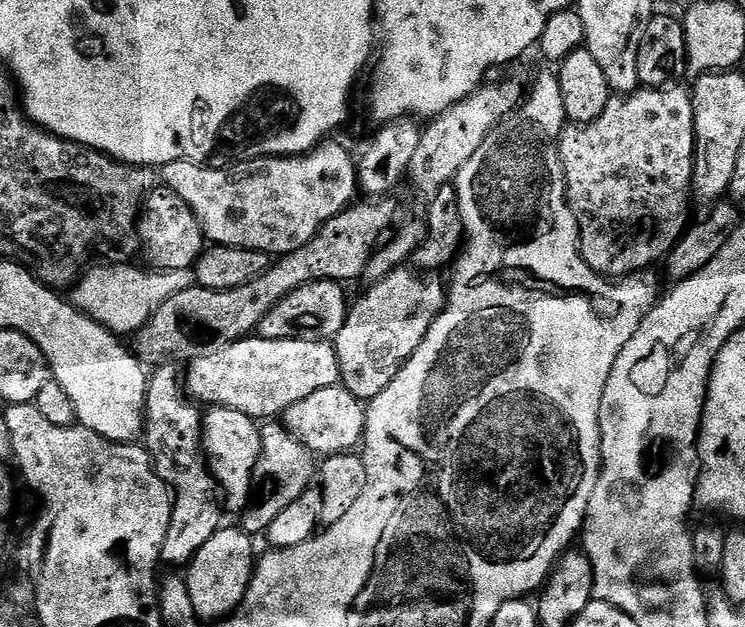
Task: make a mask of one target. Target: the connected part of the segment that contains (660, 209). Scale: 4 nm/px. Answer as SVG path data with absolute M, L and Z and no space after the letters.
M679 83L667 85L663 88L645 88L643 86L635 92L616 94L608 99L606 108L598 118L589 124L569 123L558 137L558 159L564 167L564 181L568 183L568 204L572 208L574 218L580 227L580 253L582 258L600 276L609 278L627 278L633 272L642 272L651 269L651 264L656 264L665 259L672 247L678 243L689 227L688 199L693 199L692 171L694 170L694 154L696 153L696 135L694 134L694 106L692 93L687 87L680 88Z

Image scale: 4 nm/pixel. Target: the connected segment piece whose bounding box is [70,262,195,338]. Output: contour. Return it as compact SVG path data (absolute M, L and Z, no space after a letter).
M116 262L104 267L108 268L89 267L71 289L70 300L91 320L96 320L121 338L139 332L166 298L195 285L195 273L191 269L172 272L154 270L148 274L128 262Z

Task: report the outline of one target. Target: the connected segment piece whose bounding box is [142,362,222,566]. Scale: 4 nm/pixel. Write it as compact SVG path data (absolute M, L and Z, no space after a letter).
M160 362L153 367L156 369L151 369L148 378L148 393L144 399L142 444L152 456L152 464L157 474L162 478L162 482L168 484L174 497L170 514L170 530L166 530L166 538L160 547L160 559L165 565L168 563L187 566L198 554L198 550L222 527L222 521L220 521L222 500L218 495L216 479L212 477L212 471L209 470L208 462L204 459L204 421L201 405L190 399L182 383L181 369L176 369L172 364L175 363Z

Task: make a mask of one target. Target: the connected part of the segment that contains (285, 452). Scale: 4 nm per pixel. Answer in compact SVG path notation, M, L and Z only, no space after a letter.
M264 422L260 424L260 457L256 463L256 474L254 477L254 495L247 508L242 513L242 528L249 534L267 533L270 522L290 506L290 502L295 502L302 493L313 487L318 476L318 460L314 453L297 438L297 436L285 428L280 422Z

